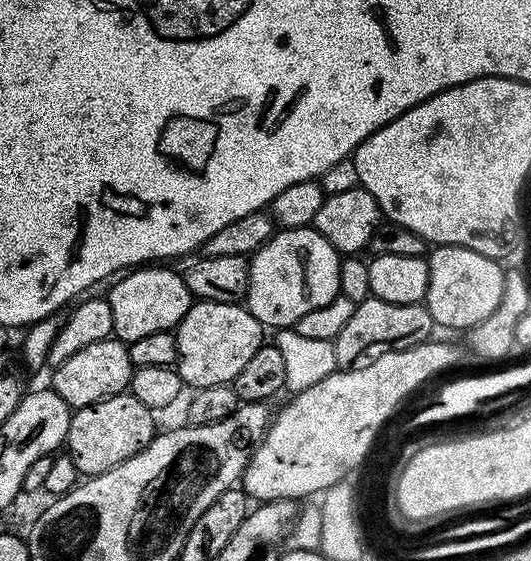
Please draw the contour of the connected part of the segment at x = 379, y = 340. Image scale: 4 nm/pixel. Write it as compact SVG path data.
M376 297L365 299L365 303L355 306L353 315L345 327L335 337L337 351L337 370L360 369L369 367L381 355L389 355L393 351L405 351L409 347L417 347L423 341L432 340L437 326L432 319L426 304L402 305L401 303L385 303Z

